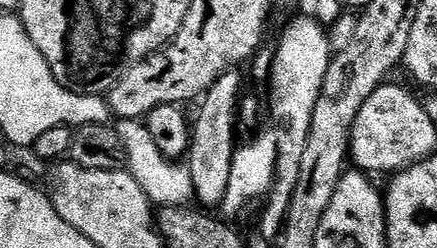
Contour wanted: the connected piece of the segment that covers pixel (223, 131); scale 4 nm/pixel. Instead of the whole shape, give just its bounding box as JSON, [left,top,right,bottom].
[188,71,243,210]

